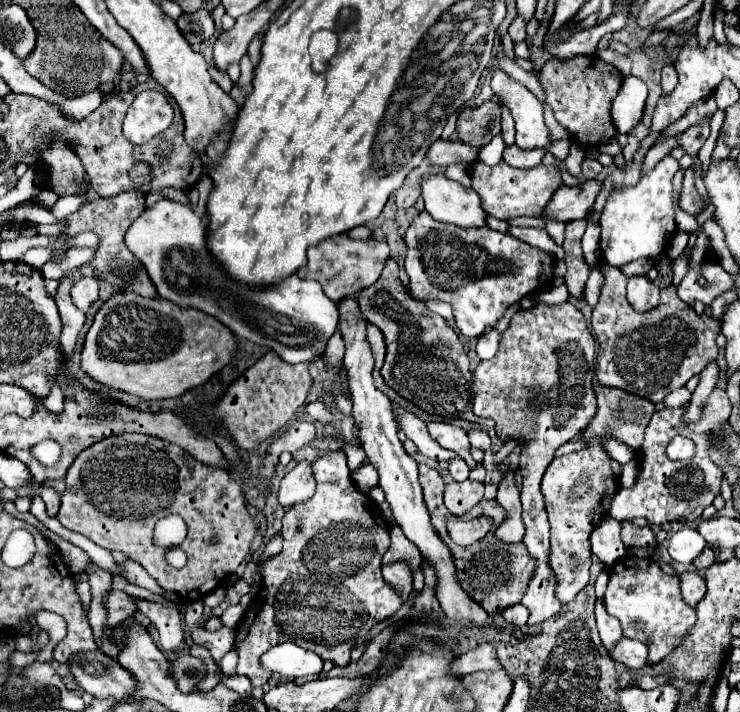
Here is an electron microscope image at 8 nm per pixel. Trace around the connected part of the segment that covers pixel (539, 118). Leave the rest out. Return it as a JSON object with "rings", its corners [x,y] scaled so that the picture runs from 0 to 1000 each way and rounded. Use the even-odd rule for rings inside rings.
{"rings":[[[670,98],[665,107],[668,132],[689,152],[697,171],[697,205],[705,211],[741,208],[746,202],[743,183],[735,174],[735,146],[684,101]]]}

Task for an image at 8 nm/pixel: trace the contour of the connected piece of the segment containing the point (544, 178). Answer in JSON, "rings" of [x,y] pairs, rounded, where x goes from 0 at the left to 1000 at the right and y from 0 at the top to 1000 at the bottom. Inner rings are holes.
{"rings":[[[678,225],[670,233],[643,230],[643,236],[638,236],[638,264],[649,272],[654,298],[676,309],[695,306],[695,303],[730,303],[741,281],[757,261],[759,261],[759,247],[749,233],[730,230],[730,236],[703,239],[703,236],[692,236]],[[641,239],[646,247],[641,247]]]}

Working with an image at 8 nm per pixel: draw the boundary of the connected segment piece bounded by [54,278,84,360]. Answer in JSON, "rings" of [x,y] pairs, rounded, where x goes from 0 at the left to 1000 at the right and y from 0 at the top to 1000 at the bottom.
{"rings":[[[84,390],[81,393],[81,402],[78,402],[76,413],[73,413],[78,438],[81,438],[81,447],[84,447],[84,455],[86,455],[84,472],[81,472],[81,489],[86,489],[84,494],[89,497],[89,506],[97,500],[100,483],[103,483],[103,475],[105,475],[105,466],[108,466],[108,461],[114,455],[114,438],[108,438],[97,427],[95,404],[97,404],[97,393],[95,390]]]}

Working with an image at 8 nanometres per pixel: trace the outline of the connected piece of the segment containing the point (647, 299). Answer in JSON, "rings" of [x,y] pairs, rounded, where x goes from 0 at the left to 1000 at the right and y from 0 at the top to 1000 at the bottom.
{"rings":[[[857,388],[849,393],[846,419],[859,438],[862,435],[873,438],[873,435],[881,435],[884,427],[892,424],[892,410],[889,410],[889,402],[881,399],[881,393],[870,388]]]}

